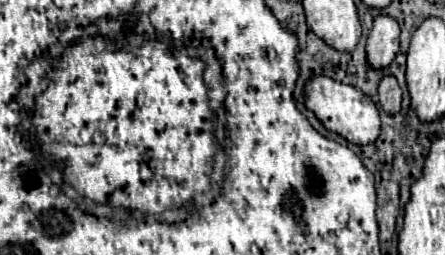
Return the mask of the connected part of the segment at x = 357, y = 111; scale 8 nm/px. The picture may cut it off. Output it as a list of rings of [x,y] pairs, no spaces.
[[[312,75],[310,79],[304,81],[304,103],[310,111],[314,111],[314,115],[328,131],[342,135],[350,143],[368,145],[378,139],[378,133],[380,133],[378,109],[370,101],[370,97],[366,97],[360,89],[352,85],[338,83],[324,75]]]

